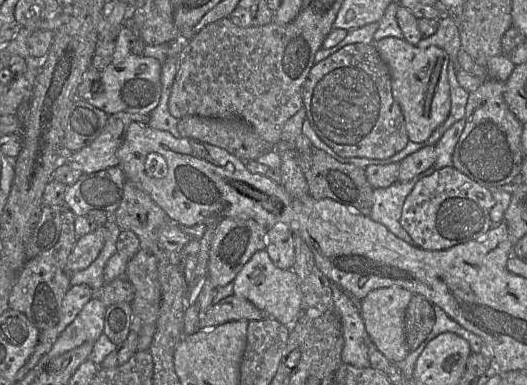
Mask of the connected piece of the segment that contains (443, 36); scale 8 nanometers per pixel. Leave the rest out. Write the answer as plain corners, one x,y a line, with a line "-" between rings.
444,16
440,19
439,27
433,35
422,38
417,46
425,49
429,46
438,46
447,52
450,61
455,67
461,69
458,63
458,53
461,50
461,40
458,29
458,22
453,16

